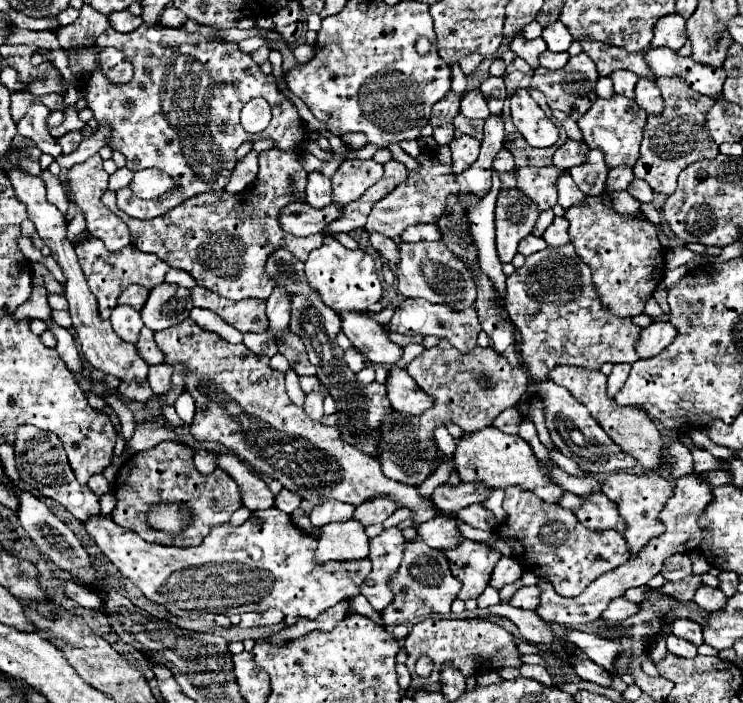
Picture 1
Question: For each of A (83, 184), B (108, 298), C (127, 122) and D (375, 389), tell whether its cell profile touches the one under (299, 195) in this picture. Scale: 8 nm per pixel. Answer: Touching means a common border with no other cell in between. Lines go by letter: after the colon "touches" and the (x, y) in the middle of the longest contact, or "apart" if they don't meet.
A: touches (117, 215)
B: touches (151, 253)
C: touches (161, 214)
D: touches (272, 253)

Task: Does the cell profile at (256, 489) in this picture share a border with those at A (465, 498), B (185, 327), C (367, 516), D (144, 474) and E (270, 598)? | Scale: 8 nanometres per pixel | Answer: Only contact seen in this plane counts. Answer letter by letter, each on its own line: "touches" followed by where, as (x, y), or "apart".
A: apart
B: touches (247, 464)
C: apart
D: touches (235, 481)
E: touches (263, 510)

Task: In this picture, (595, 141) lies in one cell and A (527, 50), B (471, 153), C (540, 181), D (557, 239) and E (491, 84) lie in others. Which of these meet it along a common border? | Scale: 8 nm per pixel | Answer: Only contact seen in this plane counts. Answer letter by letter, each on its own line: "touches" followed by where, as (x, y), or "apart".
A: apart
B: apart
C: apart
D: apart
E: apart

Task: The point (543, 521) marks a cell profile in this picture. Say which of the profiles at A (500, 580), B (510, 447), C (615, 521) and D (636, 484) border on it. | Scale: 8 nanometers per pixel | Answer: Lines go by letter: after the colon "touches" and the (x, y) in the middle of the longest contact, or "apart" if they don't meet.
A: touches (519, 562)
B: touches (533, 493)
C: touches (594, 529)
D: touches (627, 546)

